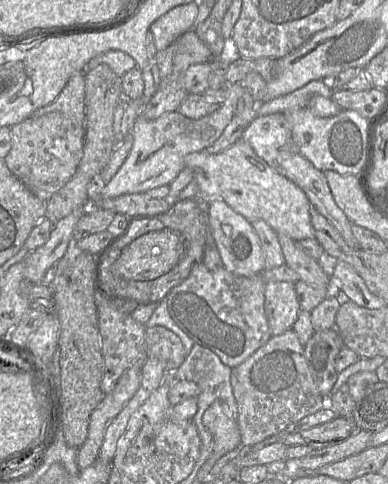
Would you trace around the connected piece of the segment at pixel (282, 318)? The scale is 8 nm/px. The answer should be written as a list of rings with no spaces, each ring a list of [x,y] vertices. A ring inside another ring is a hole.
[[[265,282],[264,310],[272,336],[280,335],[291,329],[301,310],[294,283]]]

